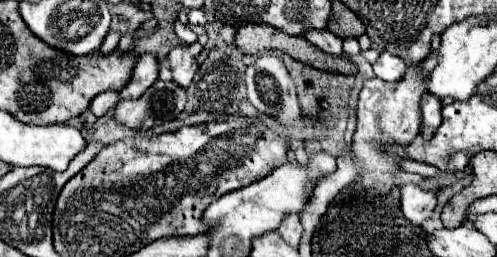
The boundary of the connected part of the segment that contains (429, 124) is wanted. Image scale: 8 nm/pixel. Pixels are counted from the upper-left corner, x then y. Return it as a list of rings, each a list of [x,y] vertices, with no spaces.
[[[434,94],[422,96],[422,120],[424,120],[426,132],[434,132],[440,126],[440,122],[442,122],[440,110],[442,110],[440,98],[434,98]]]

